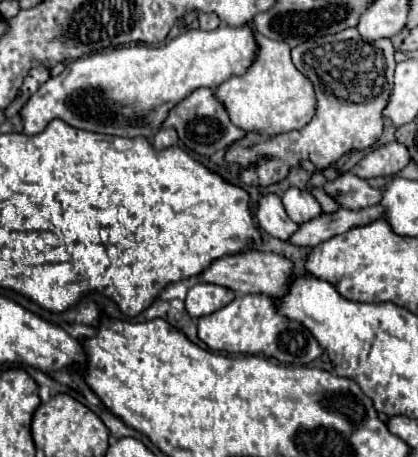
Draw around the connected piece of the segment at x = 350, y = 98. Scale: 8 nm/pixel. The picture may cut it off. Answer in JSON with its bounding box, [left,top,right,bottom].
[224,28,396,186]

